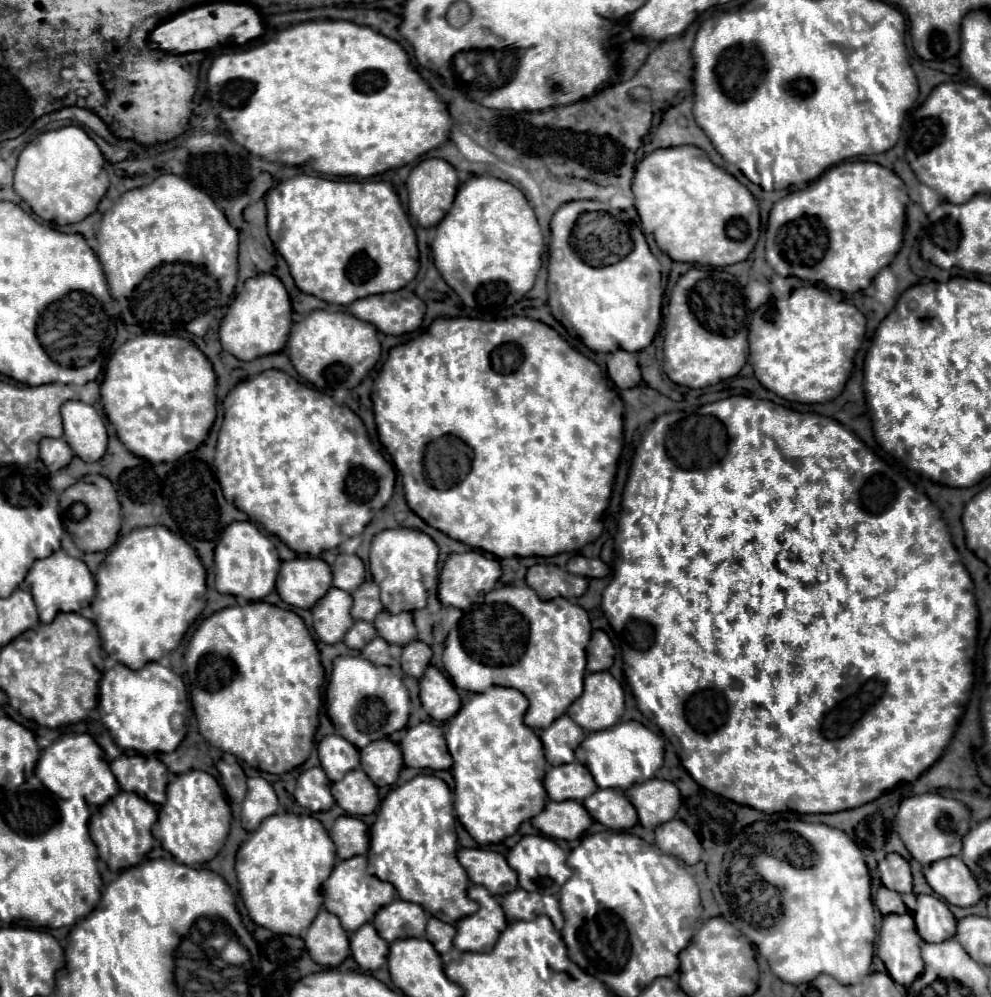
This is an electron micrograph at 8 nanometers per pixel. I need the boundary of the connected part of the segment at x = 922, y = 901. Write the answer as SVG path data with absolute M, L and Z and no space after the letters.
M917 895L917 909L913 911L917 933L927 943L941 943L955 937L957 921L949 907L933 895Z

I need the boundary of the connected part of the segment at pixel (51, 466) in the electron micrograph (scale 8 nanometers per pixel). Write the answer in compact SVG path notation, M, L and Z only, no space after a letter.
M45 437L39 443L39 457L41 457L41 461L45 463L45 467L49 471L59 471L59 469L69 465L69 461L73 457L73 451L69 449L65 439L49 439L49 437Z

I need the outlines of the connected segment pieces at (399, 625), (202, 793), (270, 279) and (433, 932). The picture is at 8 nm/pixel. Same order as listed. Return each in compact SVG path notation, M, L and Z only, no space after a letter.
M381 611L375 621L373 621L377 635L383 637L389 643L395 645L407 645L417 637L415 625L413 625L413 615L411 613L389 613Z
M189 771L173 779L173 807L169 803L161 805L159 819L151 831L161 847L179 863L195 865L211 861L221 851L229 835L229 825L231 809L215 777L205 771Z
M259 275L245 281L243 291L231 303L219 327L221 347L241 361L253 361L263 355L283 351L291 329L291 301L287 289L275 275Z
M435 917L429 919L427 923L427 931L425 931L425 939L437 949L439 955L445 955L451 951L453 947L453 937L455 937L455 927L449 923L443 923Z

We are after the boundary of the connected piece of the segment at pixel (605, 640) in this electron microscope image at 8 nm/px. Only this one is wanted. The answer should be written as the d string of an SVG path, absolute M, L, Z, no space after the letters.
M595 631L587 645L587 671L607 671L613 665L613 644L603 631Z

